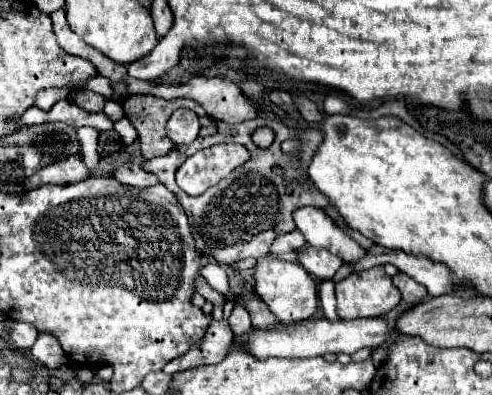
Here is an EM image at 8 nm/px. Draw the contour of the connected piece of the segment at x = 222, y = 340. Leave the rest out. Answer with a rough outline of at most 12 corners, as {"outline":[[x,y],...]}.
{"outline":[[212,322],[202,346],[168,362],[166,374],[216,364],[228,354],[228,322]]}

